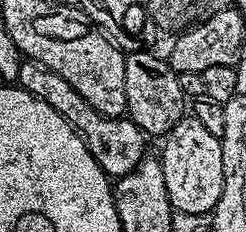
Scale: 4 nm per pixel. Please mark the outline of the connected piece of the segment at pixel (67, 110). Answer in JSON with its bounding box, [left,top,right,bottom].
[16,60,147,180]

